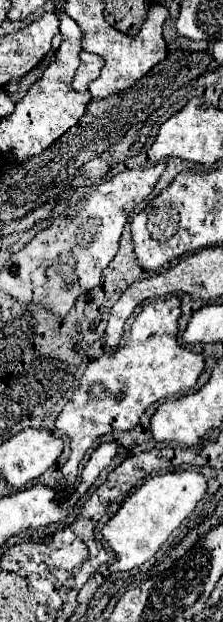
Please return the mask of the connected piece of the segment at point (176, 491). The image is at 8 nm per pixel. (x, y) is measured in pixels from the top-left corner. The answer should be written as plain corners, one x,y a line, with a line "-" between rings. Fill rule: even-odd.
195,471
165,473
147,479
137,491
133,491
121,509
101,529
103,537
113,547
117,561
109,565
109,571
129,571
151,559
167,537
195,511
197,503
207,493
207,481

